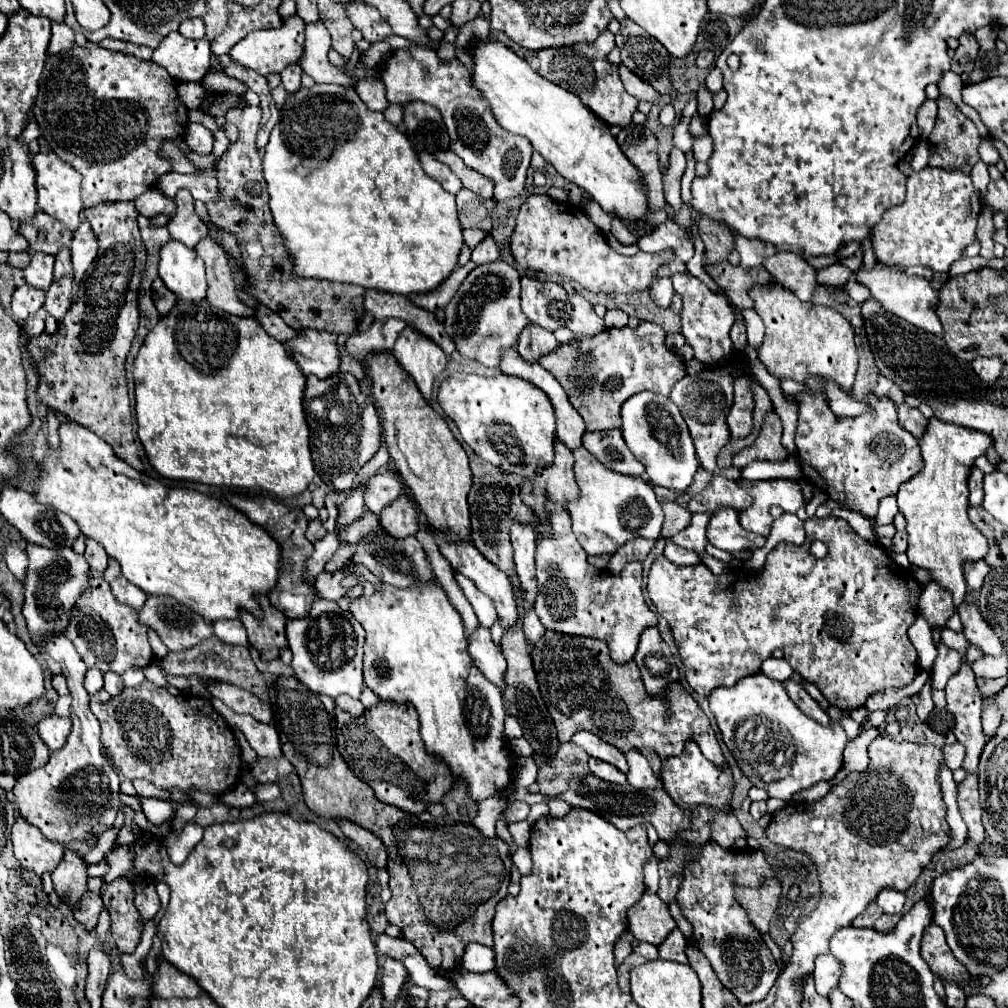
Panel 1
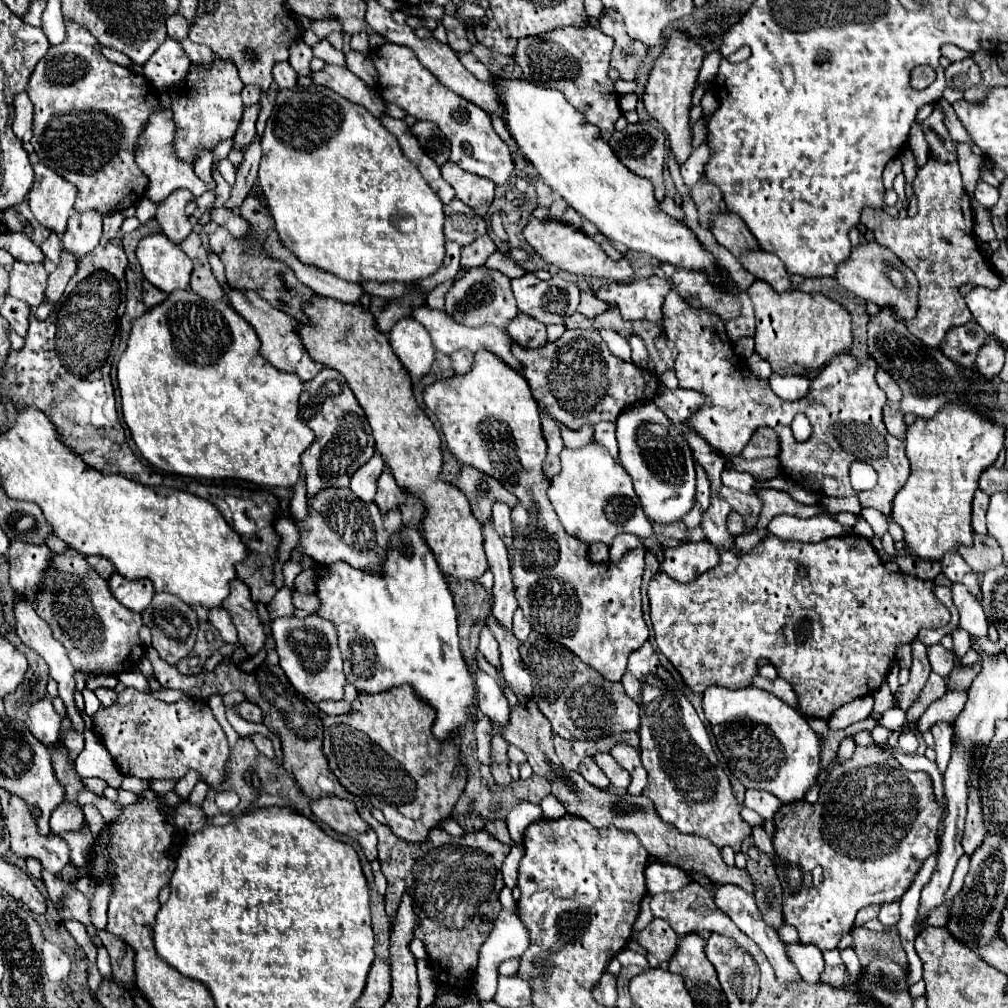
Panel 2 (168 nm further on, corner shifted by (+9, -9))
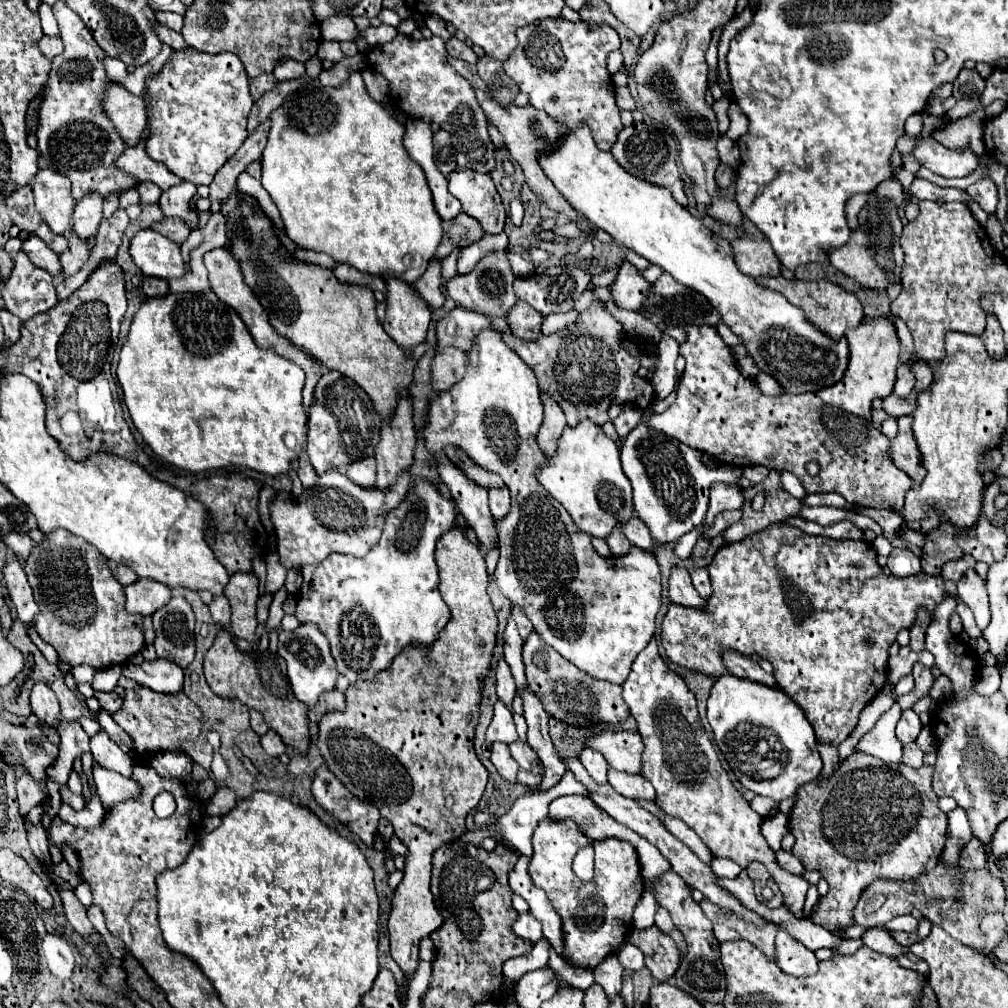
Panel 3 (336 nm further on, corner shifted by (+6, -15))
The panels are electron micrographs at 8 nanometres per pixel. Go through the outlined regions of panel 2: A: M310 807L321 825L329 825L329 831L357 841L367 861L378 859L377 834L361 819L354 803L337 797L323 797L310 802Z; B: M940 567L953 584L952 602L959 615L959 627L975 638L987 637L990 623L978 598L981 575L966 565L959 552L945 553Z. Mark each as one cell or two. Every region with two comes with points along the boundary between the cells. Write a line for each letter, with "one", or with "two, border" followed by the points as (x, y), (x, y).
A: one
B: two, border (953, 584), (962, 584), (977, 598)

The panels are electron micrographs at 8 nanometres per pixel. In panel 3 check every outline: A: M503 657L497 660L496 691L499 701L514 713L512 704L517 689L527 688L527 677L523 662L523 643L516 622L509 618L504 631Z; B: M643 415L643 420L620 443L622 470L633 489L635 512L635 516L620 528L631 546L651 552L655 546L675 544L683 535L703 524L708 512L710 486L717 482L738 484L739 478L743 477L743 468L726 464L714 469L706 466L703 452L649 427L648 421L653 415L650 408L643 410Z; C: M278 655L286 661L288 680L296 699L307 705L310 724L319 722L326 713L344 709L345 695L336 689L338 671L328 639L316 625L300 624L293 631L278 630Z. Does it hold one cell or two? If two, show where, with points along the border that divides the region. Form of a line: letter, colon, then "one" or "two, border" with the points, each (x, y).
A: two, border (503, 657), (511, 673), (517, 688)
B: two, border (635, 516), (643, 522), (655, 545)
C: two, border (335, 688), (326, 690), (313, 704), (307, 706)

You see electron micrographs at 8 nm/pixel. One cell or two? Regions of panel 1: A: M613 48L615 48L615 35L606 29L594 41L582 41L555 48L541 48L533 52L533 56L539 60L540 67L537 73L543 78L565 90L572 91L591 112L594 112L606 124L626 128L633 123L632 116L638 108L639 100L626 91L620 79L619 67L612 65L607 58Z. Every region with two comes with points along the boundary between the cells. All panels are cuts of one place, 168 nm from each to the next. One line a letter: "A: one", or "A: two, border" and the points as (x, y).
A: one

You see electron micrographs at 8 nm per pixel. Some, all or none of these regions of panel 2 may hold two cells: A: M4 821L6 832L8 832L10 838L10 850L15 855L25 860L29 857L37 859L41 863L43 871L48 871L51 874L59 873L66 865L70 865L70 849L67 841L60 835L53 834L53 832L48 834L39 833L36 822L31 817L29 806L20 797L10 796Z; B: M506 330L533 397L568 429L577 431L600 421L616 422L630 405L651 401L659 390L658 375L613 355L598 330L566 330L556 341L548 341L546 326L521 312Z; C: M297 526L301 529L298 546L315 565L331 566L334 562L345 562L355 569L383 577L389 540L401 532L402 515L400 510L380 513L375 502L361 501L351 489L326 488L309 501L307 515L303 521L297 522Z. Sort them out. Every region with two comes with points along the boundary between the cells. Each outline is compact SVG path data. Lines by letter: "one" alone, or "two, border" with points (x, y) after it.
A: one
B: two, border (548, 342), (539, 348), (522, 348), (516, 343), (512, 344)
C: one

